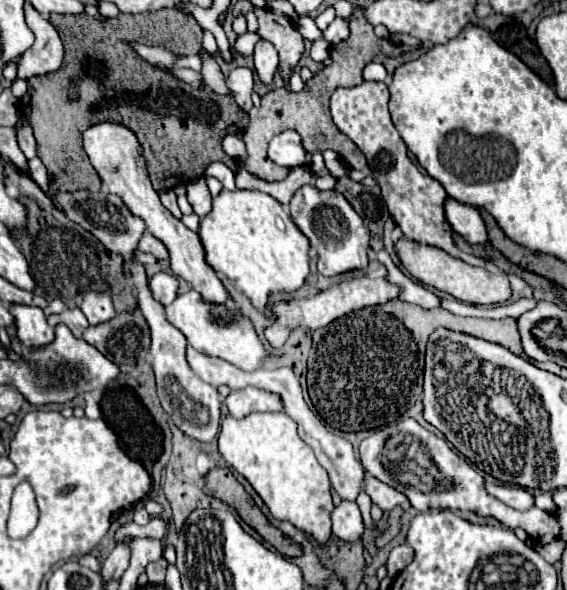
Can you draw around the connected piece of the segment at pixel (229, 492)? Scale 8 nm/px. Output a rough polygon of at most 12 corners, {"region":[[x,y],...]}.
{"region":[[228,467],[210,469],[206,491],[234,507],[278,553],[300,555],[268,523]]}

